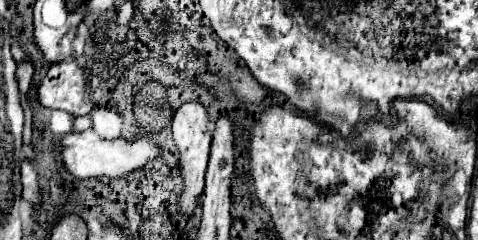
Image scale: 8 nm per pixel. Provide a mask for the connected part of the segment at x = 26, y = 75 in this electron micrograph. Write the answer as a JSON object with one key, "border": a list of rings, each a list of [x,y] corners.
{"border":[[[30,61],[18,63],[16,77],[18,77],[18,83],[20,83],[20,93],[22,93],[22,95],[28,95],[28,89],[31,87],[33,73],[34,67],[33,65],[30,65]]]}

